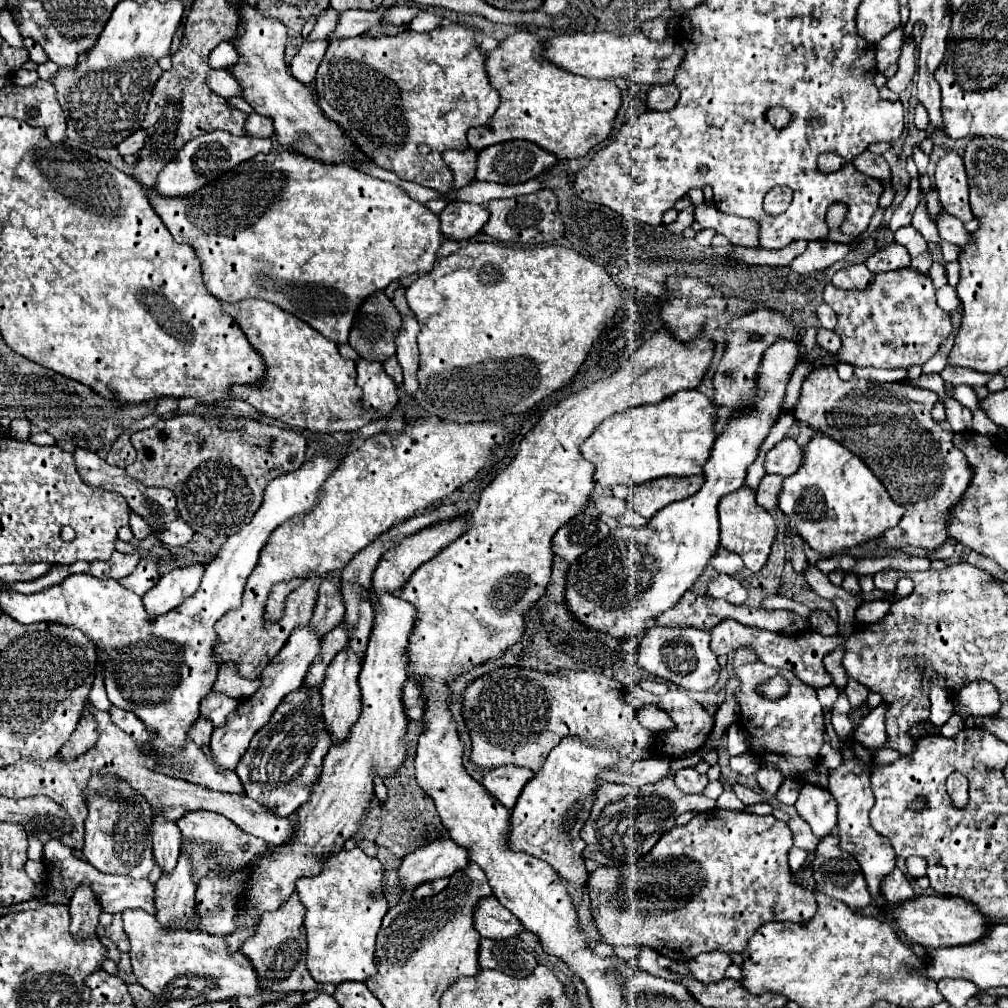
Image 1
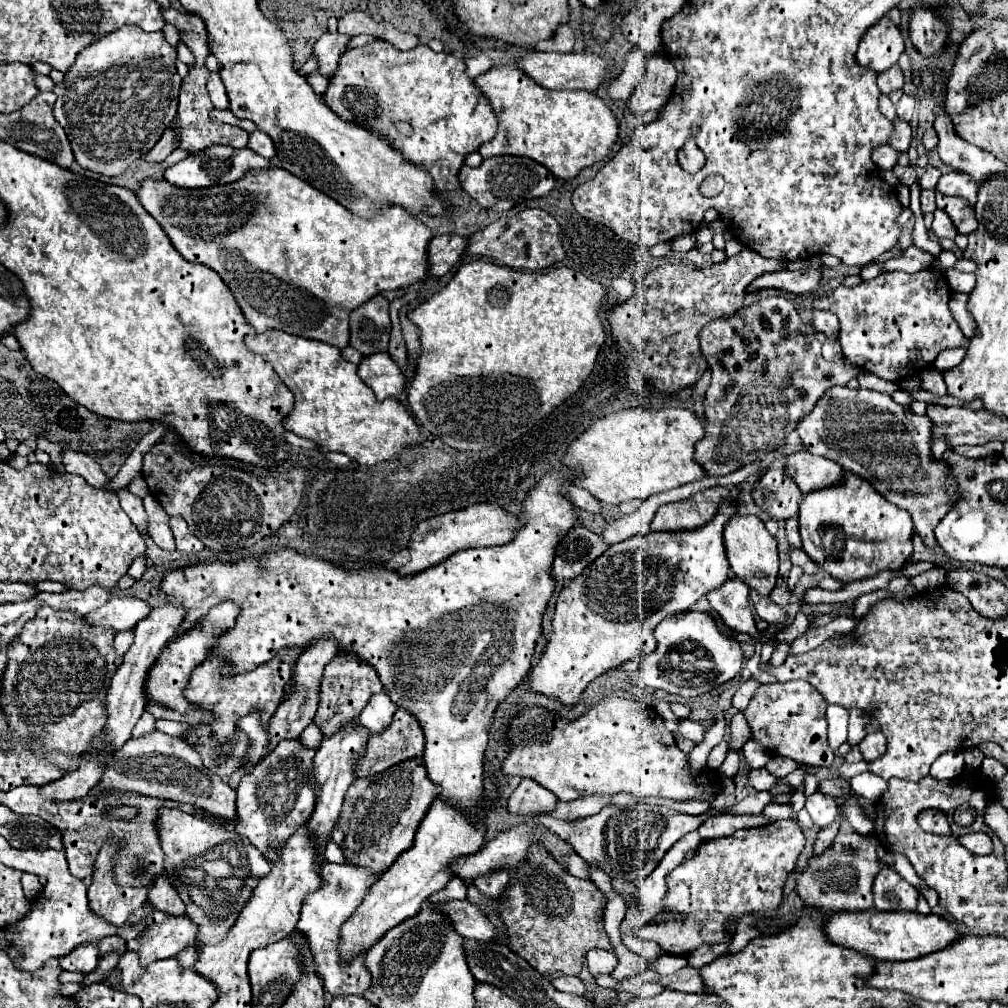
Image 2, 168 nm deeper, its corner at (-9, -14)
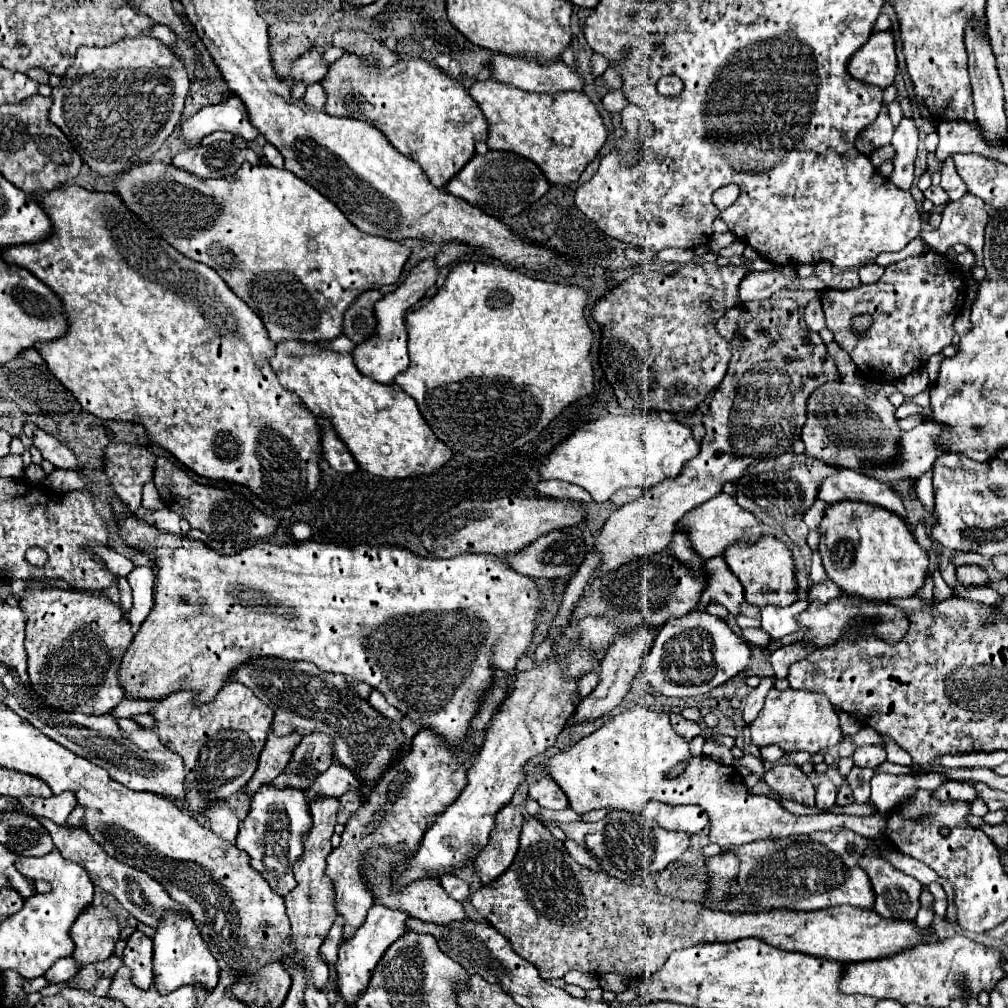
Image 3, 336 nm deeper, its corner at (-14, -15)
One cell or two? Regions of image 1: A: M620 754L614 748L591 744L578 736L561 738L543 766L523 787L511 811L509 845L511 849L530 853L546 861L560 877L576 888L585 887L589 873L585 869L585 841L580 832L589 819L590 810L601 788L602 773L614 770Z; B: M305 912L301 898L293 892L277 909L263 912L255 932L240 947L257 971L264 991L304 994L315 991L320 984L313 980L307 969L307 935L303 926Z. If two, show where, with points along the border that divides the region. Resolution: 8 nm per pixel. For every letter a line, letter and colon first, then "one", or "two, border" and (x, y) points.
A: one
B: one

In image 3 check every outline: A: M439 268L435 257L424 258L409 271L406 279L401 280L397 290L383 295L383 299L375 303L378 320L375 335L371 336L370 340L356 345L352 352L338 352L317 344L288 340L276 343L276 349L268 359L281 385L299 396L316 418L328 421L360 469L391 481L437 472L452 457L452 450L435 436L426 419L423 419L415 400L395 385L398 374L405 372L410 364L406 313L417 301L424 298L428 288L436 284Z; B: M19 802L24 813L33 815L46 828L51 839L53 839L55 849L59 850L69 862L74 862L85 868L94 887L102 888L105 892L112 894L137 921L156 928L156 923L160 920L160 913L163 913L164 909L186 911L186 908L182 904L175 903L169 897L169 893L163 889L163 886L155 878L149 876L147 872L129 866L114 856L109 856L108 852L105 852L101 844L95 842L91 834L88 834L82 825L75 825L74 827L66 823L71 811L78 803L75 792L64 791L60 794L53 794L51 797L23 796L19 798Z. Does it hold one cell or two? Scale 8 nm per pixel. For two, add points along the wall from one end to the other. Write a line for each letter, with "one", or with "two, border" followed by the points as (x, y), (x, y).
A: two, border (351, 352), (354, 365), (366, 377), (380, 383), (394, 384)
B: two, border (34, 817), (42, 815), (57, 823), (65, 823)

